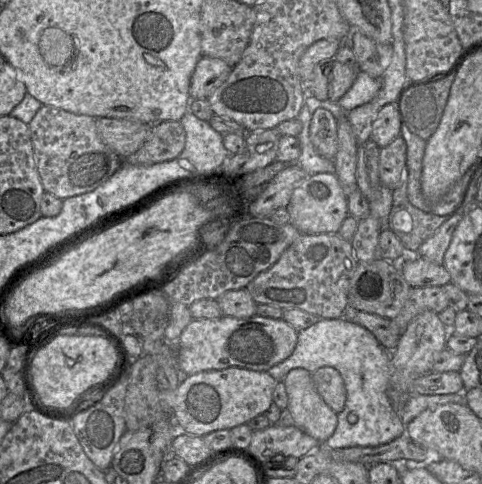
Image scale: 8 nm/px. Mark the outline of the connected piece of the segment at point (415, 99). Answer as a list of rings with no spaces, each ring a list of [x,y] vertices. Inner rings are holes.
[[[455,74],[406,90],[400,100],[402,122],[428,140],[437,129],[446,106]]]

